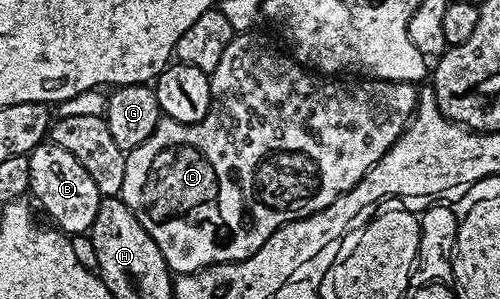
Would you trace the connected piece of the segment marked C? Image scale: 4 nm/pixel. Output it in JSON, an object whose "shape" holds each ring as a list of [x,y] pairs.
{"shape":[[[249,31],[237,33],[232,42],[222,51],[222,59],[216,70],[210,74],[212,82],[212,102],[208,108],[208,114],[204,116],[197,125],[187,125],[177,121],[162,119],[158,127],[154,127],[154,135],[146,139],[138,147],[127,150],[124,162],[126,163],[126,179],[122,179],[122,191],[120,197],[130,211],[146,227],[150,239],[158,243],[158,251],[166,259],[169,270],[173,274],[197,273],[199,269],[207,269],[210,265],[224,265],[228,261],[244,261],[270,235],[274,235],[276,229],[281,229],[291,221],[301,221],[304,217],[314,215],[322,211],[322,207],[330,207],[338,195],[350,191],[354,183],[358,183],[394,147],[394,143],[404,134],[404,128],[412,120],[418,104],[418,89],[415,84],[407,81],[378,81],[375,79],[333,79],[328,75],[317,75],[299,65],[287,52],[275,49],[268,45],[264,37],[259,37],[259,32]]]}

